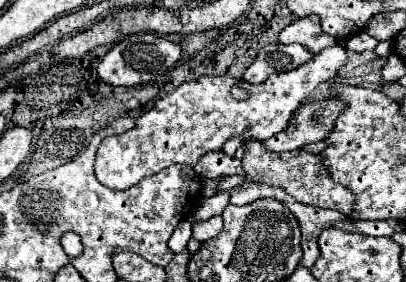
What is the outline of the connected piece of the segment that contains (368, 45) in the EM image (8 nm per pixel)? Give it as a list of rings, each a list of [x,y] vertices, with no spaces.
[[[365,31],[360,32],[360,34],[355,34],[351,36],[346,44],[349,50],[356,52],[363,52],[366,50],[372,50],[378,44],[378,40]]]

